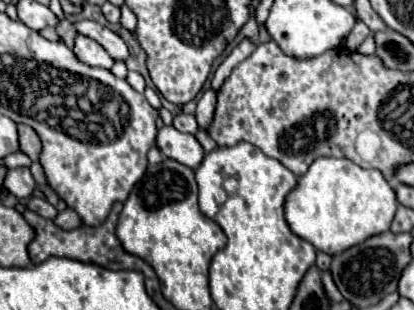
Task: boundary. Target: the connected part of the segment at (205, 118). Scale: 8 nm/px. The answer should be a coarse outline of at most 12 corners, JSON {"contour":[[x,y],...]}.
{"contour":[[205,90],[197,102],[197,122],[201,130],[207,130],[213,120],[217,92]]}

